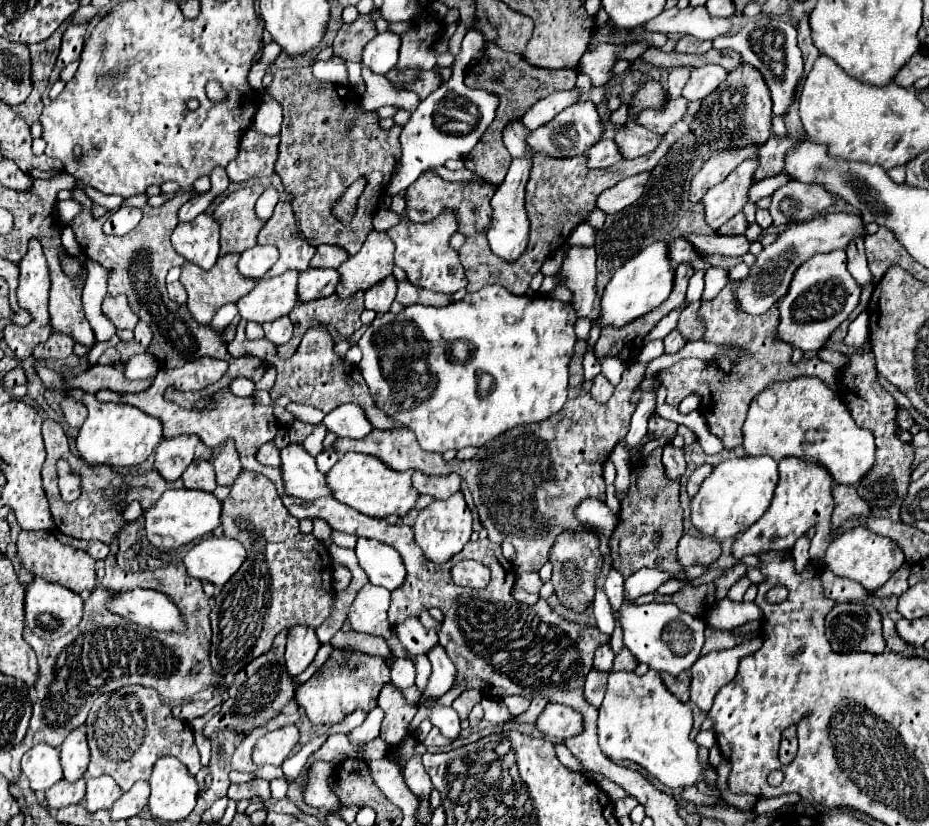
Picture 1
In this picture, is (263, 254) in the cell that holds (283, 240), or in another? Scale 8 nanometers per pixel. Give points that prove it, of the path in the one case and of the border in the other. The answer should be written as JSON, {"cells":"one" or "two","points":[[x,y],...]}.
{"cells":"two","points":[[258,244],[274,245],[279,252],[276,263],[267,271],[264,278]]}

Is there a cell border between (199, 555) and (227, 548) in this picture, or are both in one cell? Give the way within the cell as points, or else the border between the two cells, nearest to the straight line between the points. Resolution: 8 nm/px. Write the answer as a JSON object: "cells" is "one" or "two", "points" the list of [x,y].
{"cells":"one","points":[[215,555]]}

